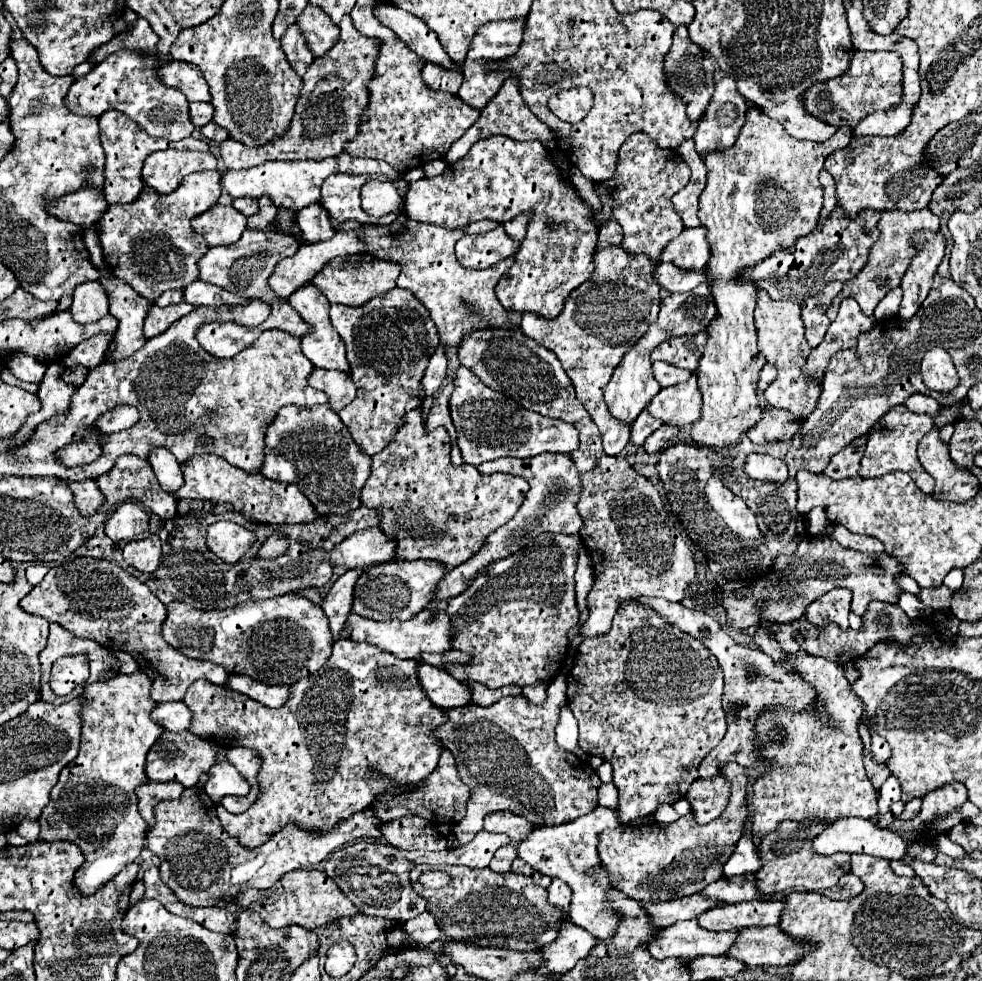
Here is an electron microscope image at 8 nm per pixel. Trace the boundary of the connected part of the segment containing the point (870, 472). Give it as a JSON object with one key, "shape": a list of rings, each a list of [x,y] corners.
{"shape":[[[959,402],[959,404],[953,404],[953,406],[943,406],[939,408],[939,414],[935,416],[929,416],[929,414],[915,414],[911,410],[907,410],[905,406],[893,406],[887,414],[883,414],[879,418],[879,422],[865,434],[865,454],[861,458],[861,470],[859,470],[859,476],[863,478],[879,478],[887,472],[895,472],[895,470],[903,470],[907,472],[915,484],[923,490],[923,486],[935,486],[935,480],[923,470],[919,458],[917,458],[917,444],[919,440],[929,434],[933,428],[941,428],[945,424],[951,424],[951,422],[957,422],[959,416],[961,416],[961,406],[965,404]]]}

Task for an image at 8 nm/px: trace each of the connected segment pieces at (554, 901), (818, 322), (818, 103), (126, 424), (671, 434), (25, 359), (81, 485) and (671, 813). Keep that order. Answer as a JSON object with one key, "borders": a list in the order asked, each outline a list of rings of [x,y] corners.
{"borders":[[[[557,878],[547,888],[547,900],[551,906],[555,906],[559,912],[567,912],[571,904],[571,888],[565,882],[559,882]]],[[[833,280],[829,284],[825,284],[825,288],[815,296],[815,298],[809,298],[805,304],[803,304],[803,322],[805,322],[805,338],[809,342],[809,346],[817,346],[821,340],[823,340],[823,334],[827,330],[827,326],[831,324],[825,316],[825,310],[827,310],[827,304],[831,304],[831,300],[841,292],[843,288],[843,282],[839,280]]],[[[857,50],[843,76],[815,82],[803,92],[803,108],[807,114],[835,126],[855,128],[867,114],[875,110],[887,110],[901,100],[901,58],[897,52],[865,52]]],[[[115,406],[113,410],[107,410],[97,418],[97,428],[105,434],[115,434],[129,430],[137,424],[137,420],[139,412],[133,406]]],[[[661,426],[659,430],[655,430],[655,432],[649,436],[649,442],[643,444],[645,452],[647,452],[649,456],[659,454],[659,452],[669,444],[669,440],[673,440],[673,438],[677,436],[677,432],[679,432],[679,430],[677,430],[675,426]]],[[[15,354],[9,362],[9,368],[11,372],[19,378],[19,380],[25,380],[25,382],[35,382],[39,384],[47,366],[37,362],[35,358],[29,358],[29,356],[23,356],[23,354]]],[[[85,478],[81,482],[67,482],[67,488],[73,492],[75,496],[75,506],[79,510],[79,514],[83,518],[91,518],[93,514],[97,514],[97,510],[103,506],[105,496],[99,490],[95,478]]],[[[663,804],[663,806],[657,808],[657,812],[653,814],[653,818],[655,818],[657,822],[675,822],[675,820],[679,818],[679,814],[673,810],[673,806]]]]}

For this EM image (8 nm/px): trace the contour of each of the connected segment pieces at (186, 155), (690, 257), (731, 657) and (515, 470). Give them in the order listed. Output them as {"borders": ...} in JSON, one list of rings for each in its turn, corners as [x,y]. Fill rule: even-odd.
{"borders":[[[[163,150],[151,154],[143,164],[142,176],[157,194],[171,194],[179,188],[185,176],[203,170],[215,170],[217,160],[213,154],[191,150]]],[[[703,226],[685,228],[677,238],[673,238],[665,248],[661,262],[671,262],[681,270],[701,270],[711,256],[707,250]]],[[[639,598],[637,602],[645,604],[649,608],[653,606],[653,610],[663,614],[663,618],[667,622],[671,622],[673,626],[679,626],[683,632],[687,632],[693,638],[697,638],[699,642],[703,642],[717,656],[719,666],[725,674],[723,710],[727,714],[727,734],[719,742],[719,746],[715,750],[711,750],[711,754],[701,762],[699,778],[717,776],[727,766],[727,762],[737,762],[741,766],[753,766],[753,768],[755,768],[755,764],[759,766],[763,760],[757,754],[757,748],[753,742],[753,722],[755,722],[759,710],[763,710],[765,706],[787,706],[793,710],[801,710],[815,700],[815,690],[811,690],[811,686],[807,686],[797,674],[791,674],[787,664],[775,666],[771,656],[767,656],[759,650],[751,650],[747,646],[735,644],[735,640],[727,634],[727,630],[721,628],[719,622],[705,612],[689,610],[681,604],[673,604],[663,598]]],[[[539,454],[539,456],[527,458],[527,460],[499,458],[493,462],[479,464],[477,470],[479,472],[507,472],[507,474],[525,478],[525,482],[529,484],[527,500],[523,502],[523,506],[519,508],[519,514],[515,514],[515,518],[511,518],[507,524],[499,526],[499,530],[495,530],[495,534],[491,534],[491,538],[487,538],[485,550],[479,550],[479,554],[475,554],[461,566],[449,570],[441,578],[441,582],[437,584],[437,588],[433,592],[433,602],[459,596],[489,562],[501,560],[507,554],[513,554],[513,550],[519,550],[519,546],[527,544],[531,538],[535,538],[535,534],[541,534],[541,530],[563,532],[563,534],[577,534],[581,530],[579,514],[575,510],[575,502],[579,500],[579,476],[577,476],[573,460],[567,458],[565,454]]]]}

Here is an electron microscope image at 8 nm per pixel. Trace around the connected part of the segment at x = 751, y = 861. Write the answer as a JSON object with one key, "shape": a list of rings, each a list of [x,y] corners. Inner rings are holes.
{"shape":[[[743,836],[739,840],[739,844],[735,846],[735,852],[727,860],[727,864],[723,866],[723,876],[731,878],[737,874],[751,874],[759,868],[761,868],[761,862],[757,856],[757,848],[753,846],[751,836]]]}

